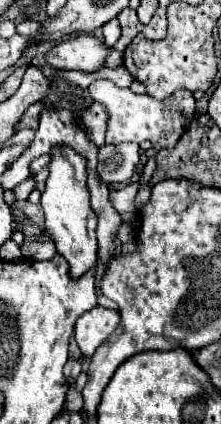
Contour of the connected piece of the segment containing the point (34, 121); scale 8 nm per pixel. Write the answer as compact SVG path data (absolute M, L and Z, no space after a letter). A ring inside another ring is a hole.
M33 104L33 106L29 106L29 108L23 112L23 116L21 116L19 124L17 124L17 130L21 130L21 128L33 128L33 130L37 130L37 126L39 126L39 116L41 116L41 112L45 110L45 106L47 106L47 104Z

